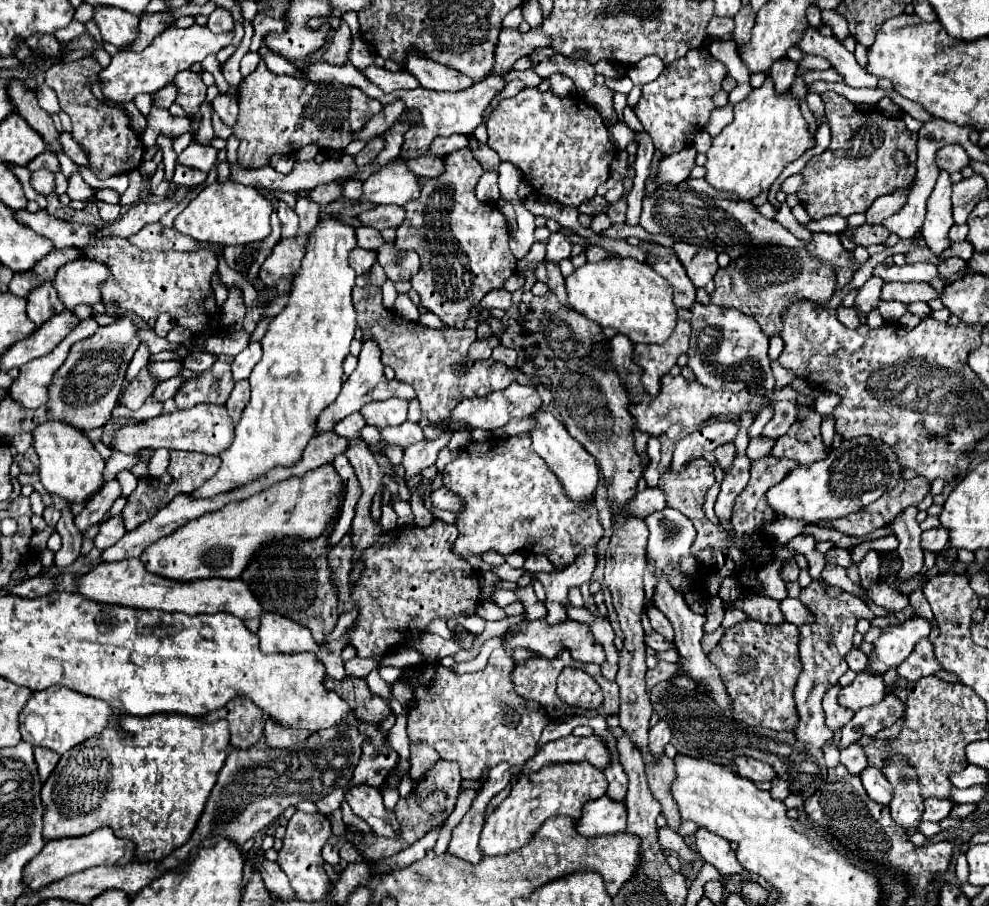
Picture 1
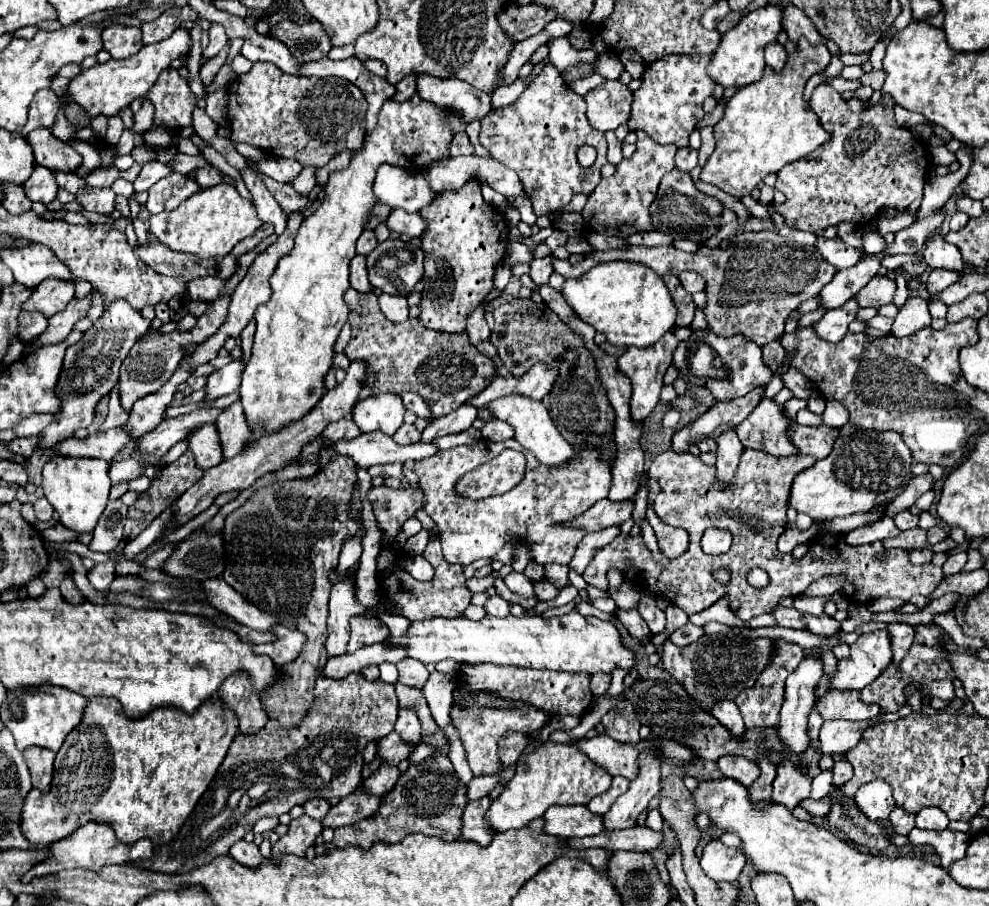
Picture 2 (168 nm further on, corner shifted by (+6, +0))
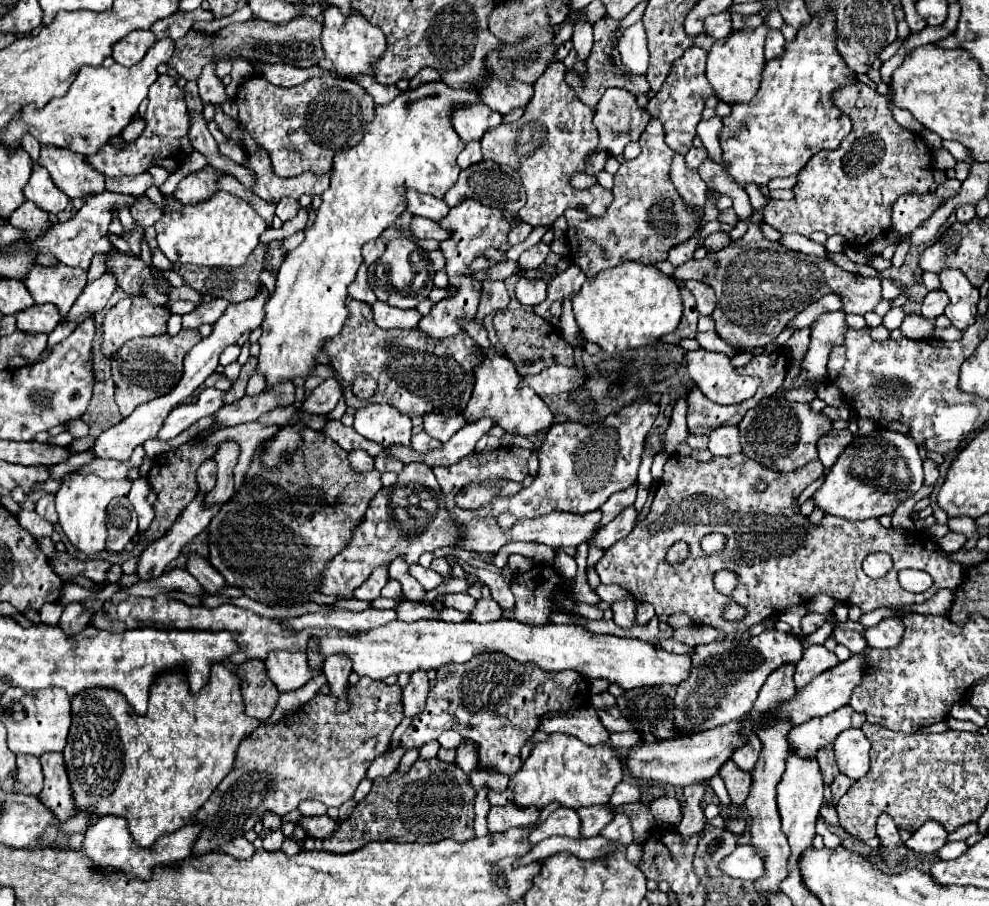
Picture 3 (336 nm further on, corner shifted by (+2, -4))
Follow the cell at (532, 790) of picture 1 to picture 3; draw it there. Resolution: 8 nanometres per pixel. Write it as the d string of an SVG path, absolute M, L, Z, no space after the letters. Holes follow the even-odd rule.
M552 733L546 741L536 743L530 757L524 761L522 769L510 779L510 789L516 793L514 803L518 807L546 807L552 801L560 801L564 807L584 807L566 803L586 803L586 805L608 805L614 787L622 781L622 759L616 749L608 743L586 745L580 739L564 733Z

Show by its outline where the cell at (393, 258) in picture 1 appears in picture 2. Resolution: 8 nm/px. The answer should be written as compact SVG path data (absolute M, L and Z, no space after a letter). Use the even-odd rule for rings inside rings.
M384 241L368 255L370 283L390 295L408 295L424 273L424 253L412 241Z

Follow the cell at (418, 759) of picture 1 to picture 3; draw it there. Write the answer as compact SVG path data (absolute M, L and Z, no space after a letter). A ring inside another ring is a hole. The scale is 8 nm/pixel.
M424 669L410 675L410 683L404 687L404 715L414 717L424 709L424 697L428 695L428 677Z

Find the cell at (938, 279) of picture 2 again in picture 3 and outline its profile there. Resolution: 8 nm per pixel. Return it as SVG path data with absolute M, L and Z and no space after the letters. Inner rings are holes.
M940 289L940 291L932 291L932 293L928 293L926 295L926 299L924 299L924 303L922 303L922 315L926 317L926 319L936 319L938 315L942 315L944 313L944 307L948 305L948 295L946 295L946 291L944 289Z

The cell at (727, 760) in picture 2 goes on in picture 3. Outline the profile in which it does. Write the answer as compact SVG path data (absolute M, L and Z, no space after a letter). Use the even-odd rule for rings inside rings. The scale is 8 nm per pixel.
M728 759L728 763L724 763L724 767L720 769L720 775L722 775L724 783L726 783L730 801L734 805L742 805L744 799L748 797L748 791L750 791L750 785L752 785L752 777L748 773L740 771L736 767L736 763L732 763L732 759Z

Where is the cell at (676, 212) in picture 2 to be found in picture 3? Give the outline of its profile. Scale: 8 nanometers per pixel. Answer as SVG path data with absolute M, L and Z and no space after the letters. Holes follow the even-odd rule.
M676 153L672 159L670 179L672 179L676 191L680 191L680 195L684 197L684 201L690 207L704 207L708 187L696 169L686 167L684 155L680 155L680 153Z

